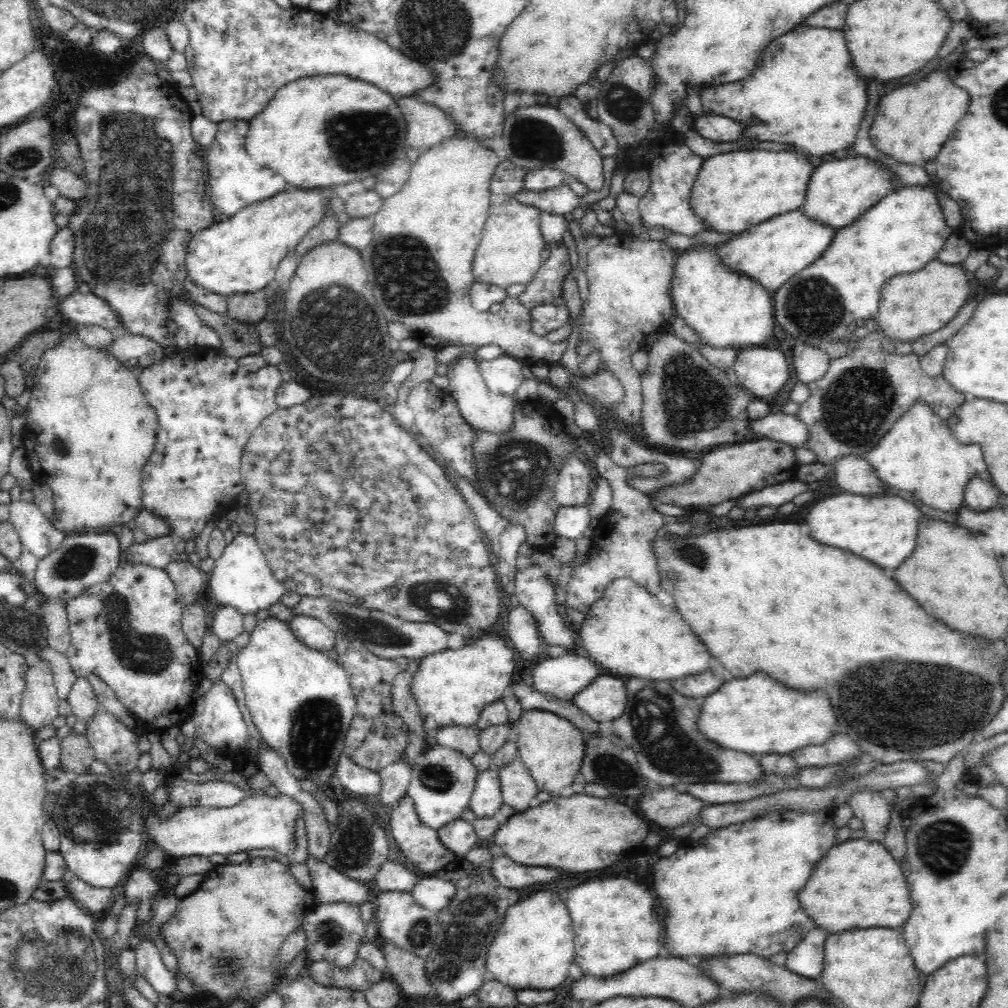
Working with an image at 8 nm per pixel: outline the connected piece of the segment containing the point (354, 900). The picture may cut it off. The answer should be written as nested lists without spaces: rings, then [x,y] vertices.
[[[308,852],[305,866],[308,867],[312,882],[312,893],[315,902],[349,902],[350,904],[362,904],[368,898],[369,883],[358,882],[346,877],[338,870],[330,867],[324,860],[318,860]]]

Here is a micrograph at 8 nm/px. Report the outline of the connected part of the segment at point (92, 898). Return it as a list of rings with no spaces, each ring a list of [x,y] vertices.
[[[68,869],[65,870],[62,880],[66,885],[68,896],[86,911],[100,912],[100,910],[106,910],[112,903],[110,900],[112,888],[90,886]]]

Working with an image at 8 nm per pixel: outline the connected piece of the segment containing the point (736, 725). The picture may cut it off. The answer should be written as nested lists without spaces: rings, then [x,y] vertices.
[[[759,671],[747,678],[734,678],[724,682],[712,694],[701,700],[700,716],[697,718],[698,728],[701,733],[708,740],[738,752],[751,753],[753,755],[768,754],[768,752],[791,755],[802,746],[824,744],[838,730],[836,726],[837,718],[826,692],[823,690],[812,690],[812,692],[804,690],[802,692],[801,690],[790,688],[774,680],[764,671]]]

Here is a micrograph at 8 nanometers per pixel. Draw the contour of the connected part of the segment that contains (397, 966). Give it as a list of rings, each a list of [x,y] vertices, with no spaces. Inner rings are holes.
[[[377,937],[375,941],[384,953],[392,980],[397,983],[404,995],[424,996],[430,992],[432,985],[426,978],[425,960],[421,956],[409,950],[402,950],[402,947],[396,946],[391,940]]]

